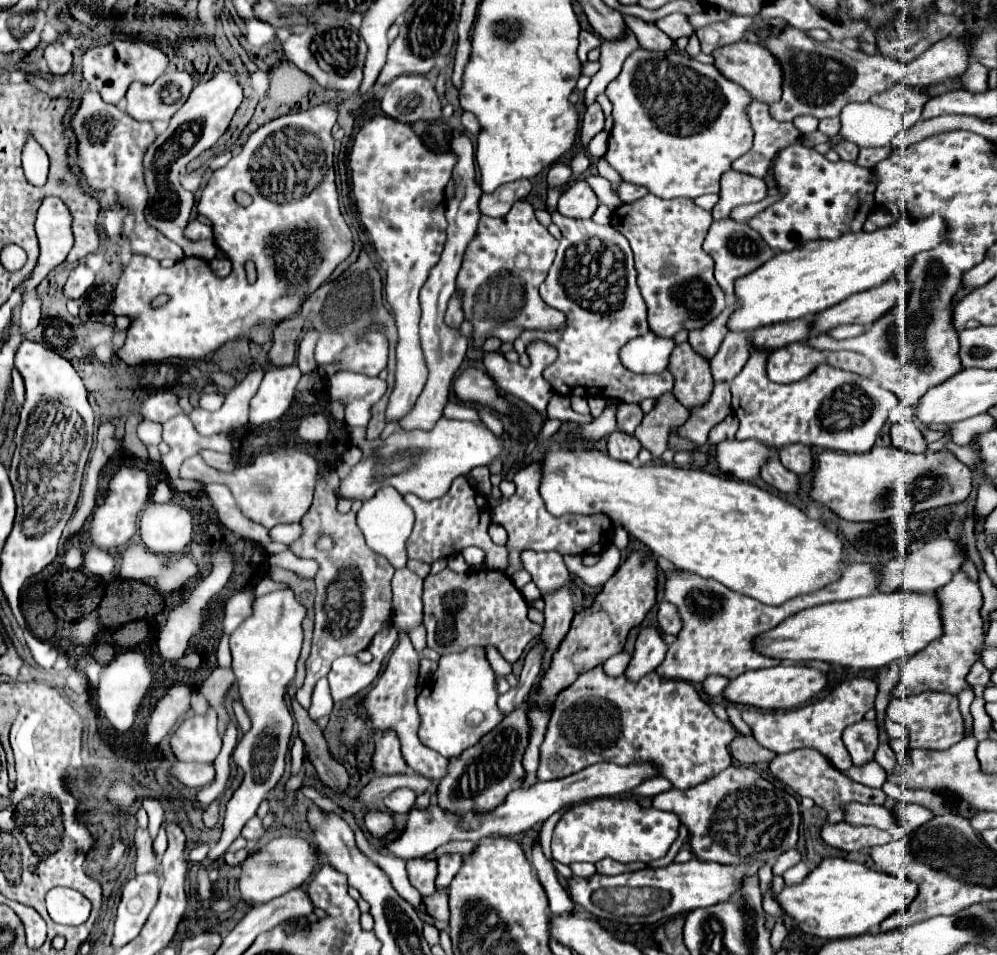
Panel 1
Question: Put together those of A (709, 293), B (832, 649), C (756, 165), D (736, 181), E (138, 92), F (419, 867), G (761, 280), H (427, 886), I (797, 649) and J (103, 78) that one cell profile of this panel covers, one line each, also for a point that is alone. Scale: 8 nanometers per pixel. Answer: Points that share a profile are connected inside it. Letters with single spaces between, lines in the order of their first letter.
A
B I
C
D
E
F H
G
J

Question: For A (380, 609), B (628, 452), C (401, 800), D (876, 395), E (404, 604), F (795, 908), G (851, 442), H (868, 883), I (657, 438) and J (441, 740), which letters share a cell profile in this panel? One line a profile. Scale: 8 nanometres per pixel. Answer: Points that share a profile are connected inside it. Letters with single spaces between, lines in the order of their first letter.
A
B
C
D G
E
F H
I
J

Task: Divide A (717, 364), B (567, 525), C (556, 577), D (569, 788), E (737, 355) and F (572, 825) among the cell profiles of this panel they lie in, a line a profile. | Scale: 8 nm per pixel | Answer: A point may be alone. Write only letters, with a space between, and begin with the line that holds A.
A E
B
C
D
F

